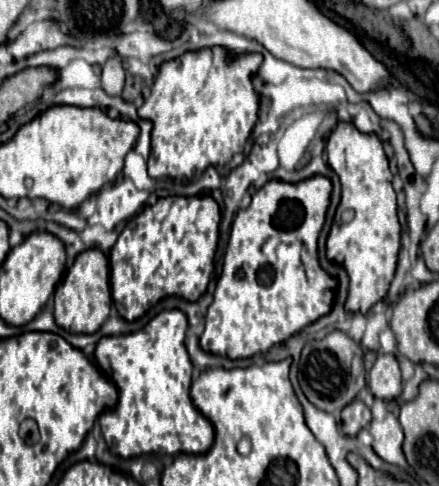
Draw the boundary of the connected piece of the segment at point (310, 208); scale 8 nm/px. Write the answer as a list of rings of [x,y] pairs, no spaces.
[[[312,176],[296,184],[272,178],[252,196],[248,208],[238,210],[224,252],[224,266],[214,300],[206,312],[206,328],[200,336],[200,346],[206,352],[228,358],[252,358],[268,352],[274,344],[282,344],[286,338],[332,310],[338,280],[330,276],[318,260],[318,234],[324,226],[330,194],[332,184],[326,176]]]

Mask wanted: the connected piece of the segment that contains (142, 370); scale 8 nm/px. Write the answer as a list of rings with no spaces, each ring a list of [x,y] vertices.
[[[174,308],[160,312],[140,332],[104,336],[96,344],[96,362],[118,388],[118,404],[98,418],[112,454],[122,458],[140,456],[140,452],[156,452],[156,456],[178,452],[200,454],[212,446],[214,428],[192,404],[188,392],[192,362],[184,346],[186,328],[186,314]]]

